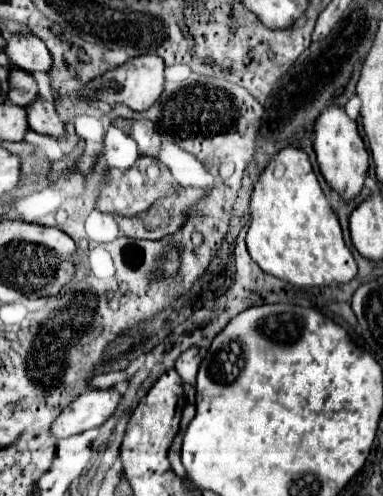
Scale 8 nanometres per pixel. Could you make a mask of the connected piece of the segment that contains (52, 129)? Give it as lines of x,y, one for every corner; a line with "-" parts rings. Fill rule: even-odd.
39,96
31,104
31,108
27,108
27,118
29,118
31,130
35,130
37,134
53,136
57,140
65,138
65,122
59,118
55,104
51,100
45,100

